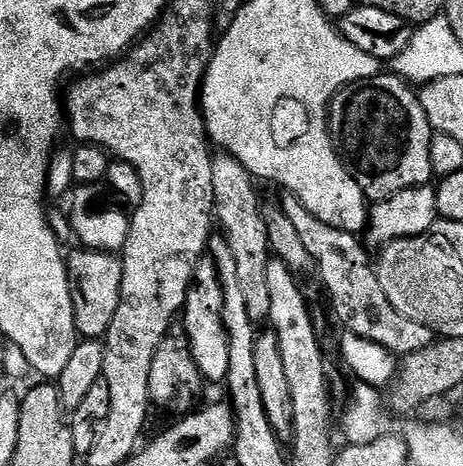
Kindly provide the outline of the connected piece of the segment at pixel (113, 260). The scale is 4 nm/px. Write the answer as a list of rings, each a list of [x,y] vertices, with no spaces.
[[[86,247],[76,248],[76,253],[66,258],[67,278],[69,279],[69,295],[73,299],[73,315],[75,326],[83,339],[103,339],[109,331],[109,323],[113,323],[113,315],[117,315],[117,303],[121,295],[121,275],[123,262],[116,254],[103,253],[99,249]]]

